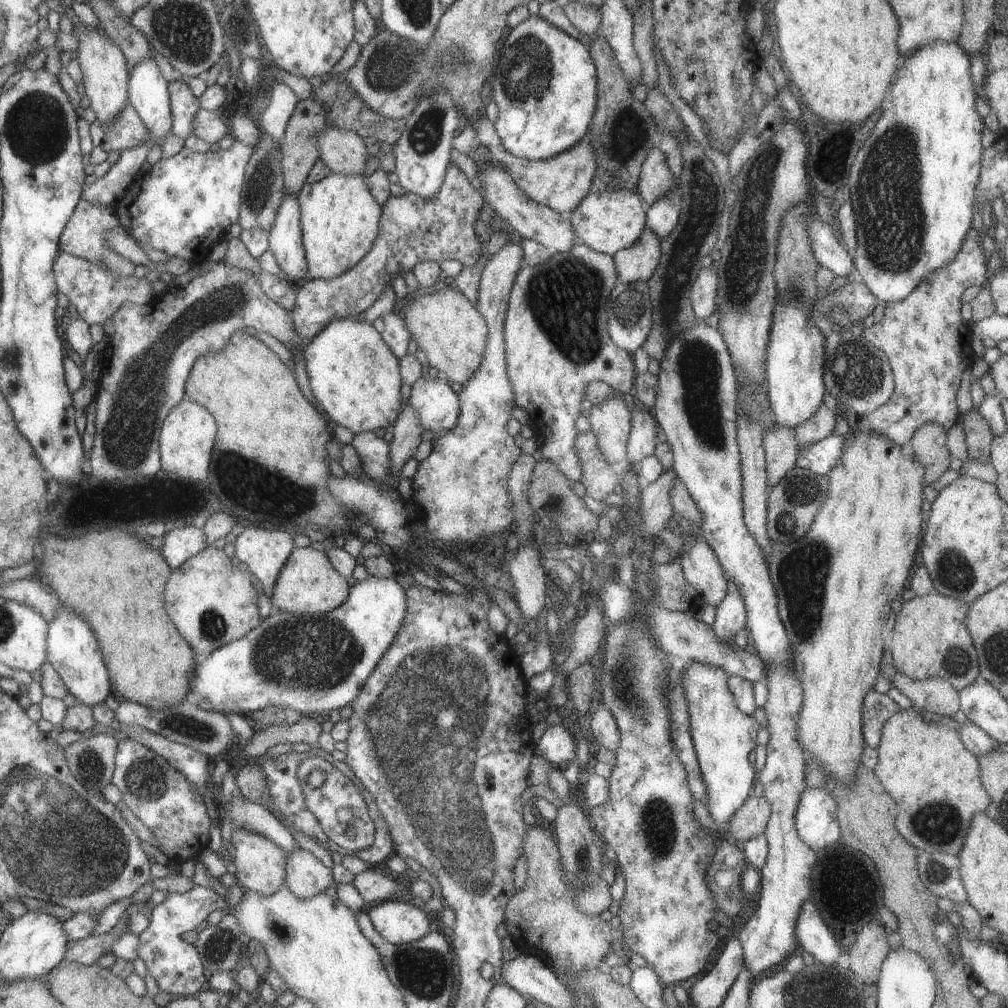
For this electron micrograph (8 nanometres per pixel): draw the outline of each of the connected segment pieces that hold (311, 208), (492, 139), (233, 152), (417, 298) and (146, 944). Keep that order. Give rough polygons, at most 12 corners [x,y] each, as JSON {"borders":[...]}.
{"borders":[[[363,176],[304,183],[308,278],[354,268],[382,207]],[[486,112],[477,143],[534,202],[568,215],[591,192],[592,140],[546,160],[507,151]],[[250,144],[185,146],[116,200],[120,226],[202,265],[238,223]],[[451,285],[399,310],[430,367],[466,384],[484,316]],[[196,884],[168,893],[137,957],[160,991],[194,996],[208,974],[182,934],[226,907]]]}

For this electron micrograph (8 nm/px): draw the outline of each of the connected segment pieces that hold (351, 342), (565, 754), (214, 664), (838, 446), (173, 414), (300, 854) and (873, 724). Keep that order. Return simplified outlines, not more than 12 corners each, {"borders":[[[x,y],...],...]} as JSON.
{"borders":[[[330,322],[303,355],[333,425],[394,426],[399,358],[373,324]],[[563,724],[534,744],[536,756],[558,766],[577,760],[577,742]],[[395,576],[317,616],[274,610],[189,697],[302,715],[360,694],[405,620]],[[842,435],[799,450],[798,467],[826,475],[842,458]],[[184,399],[159,436],[161,470],[206,482],[216,419]],[[303,848],[287,853],[285,882],[306,900],[334,883],[332,869]],[[872,689],[862,708],[862,736],[878,748],[884,722],[902,708]]]}

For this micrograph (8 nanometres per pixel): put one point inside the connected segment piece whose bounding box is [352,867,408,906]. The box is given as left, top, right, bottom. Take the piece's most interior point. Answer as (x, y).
(373, 887)

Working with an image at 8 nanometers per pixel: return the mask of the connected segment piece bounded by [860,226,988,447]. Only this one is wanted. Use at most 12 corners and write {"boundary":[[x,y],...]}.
{"boundary":[[972,226],[863,328],[886,353],[888,402],[860,419],[902,447],[920,426],[959,422],[976,360],[964,292],[987,285]]}

